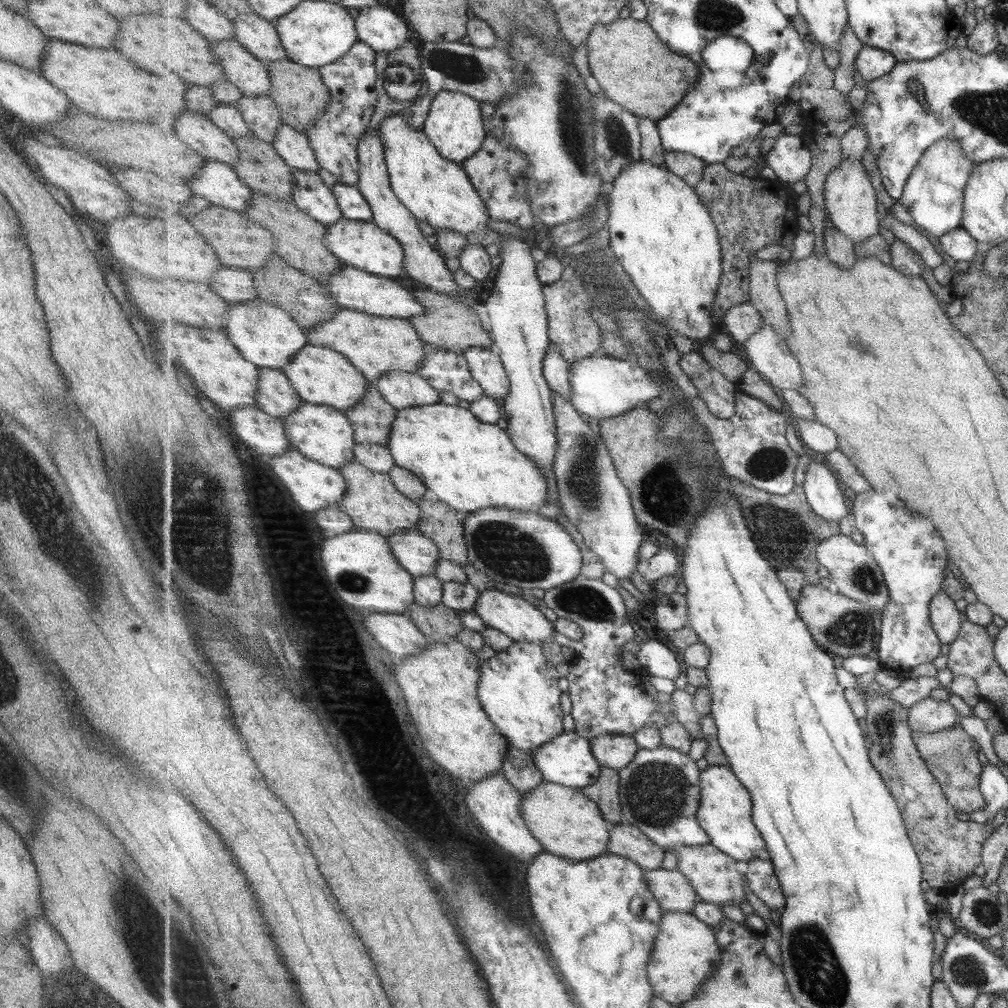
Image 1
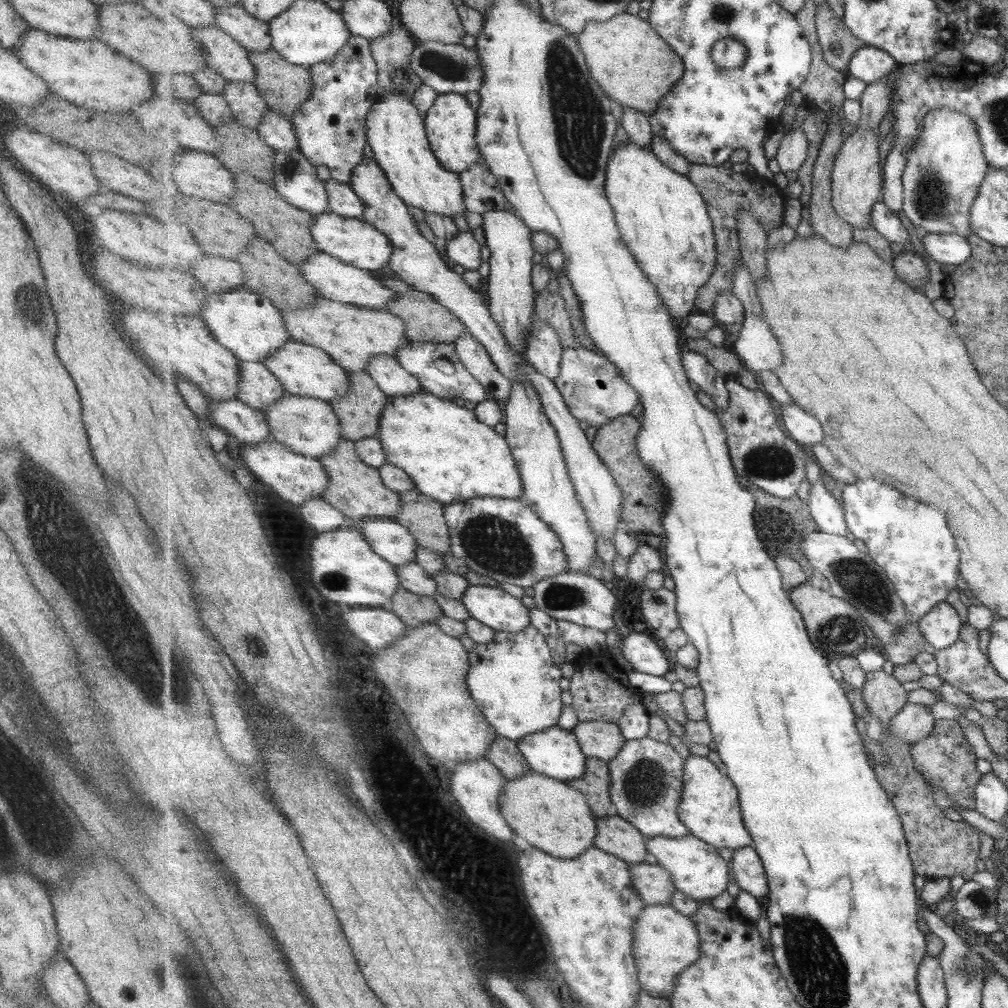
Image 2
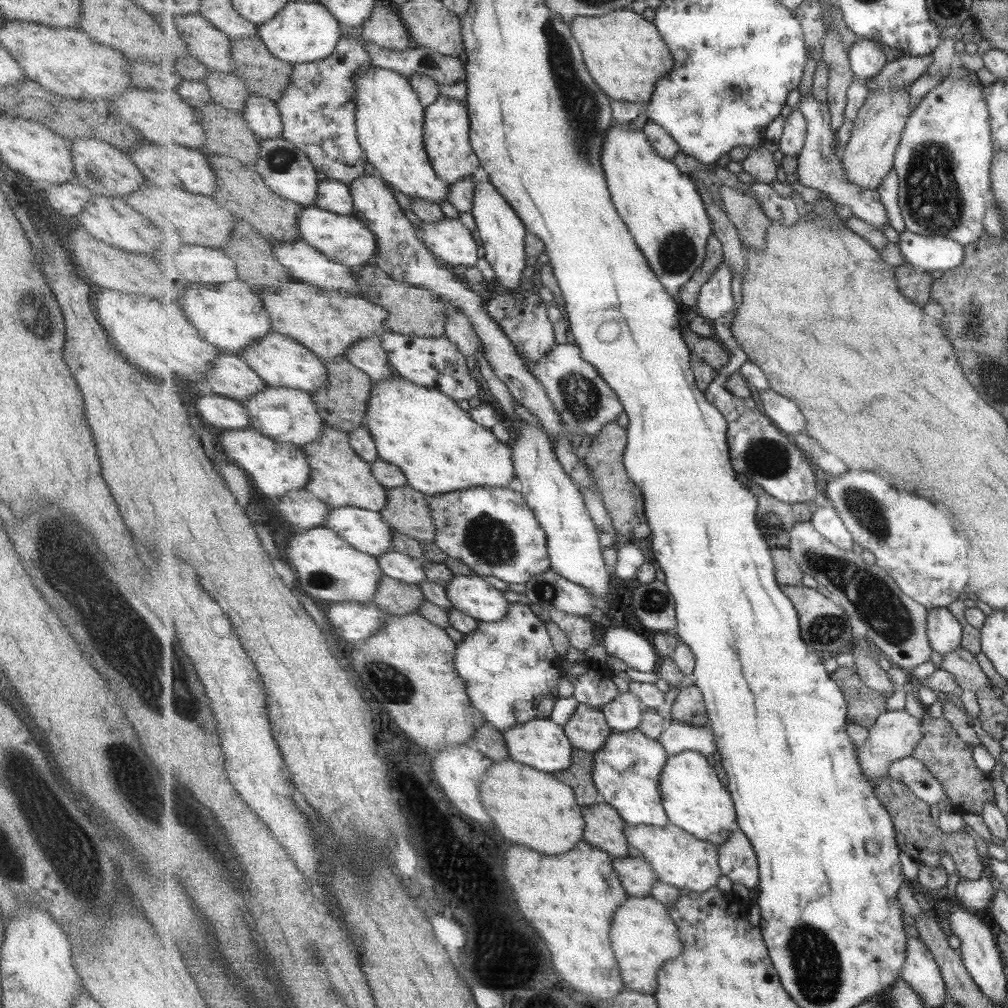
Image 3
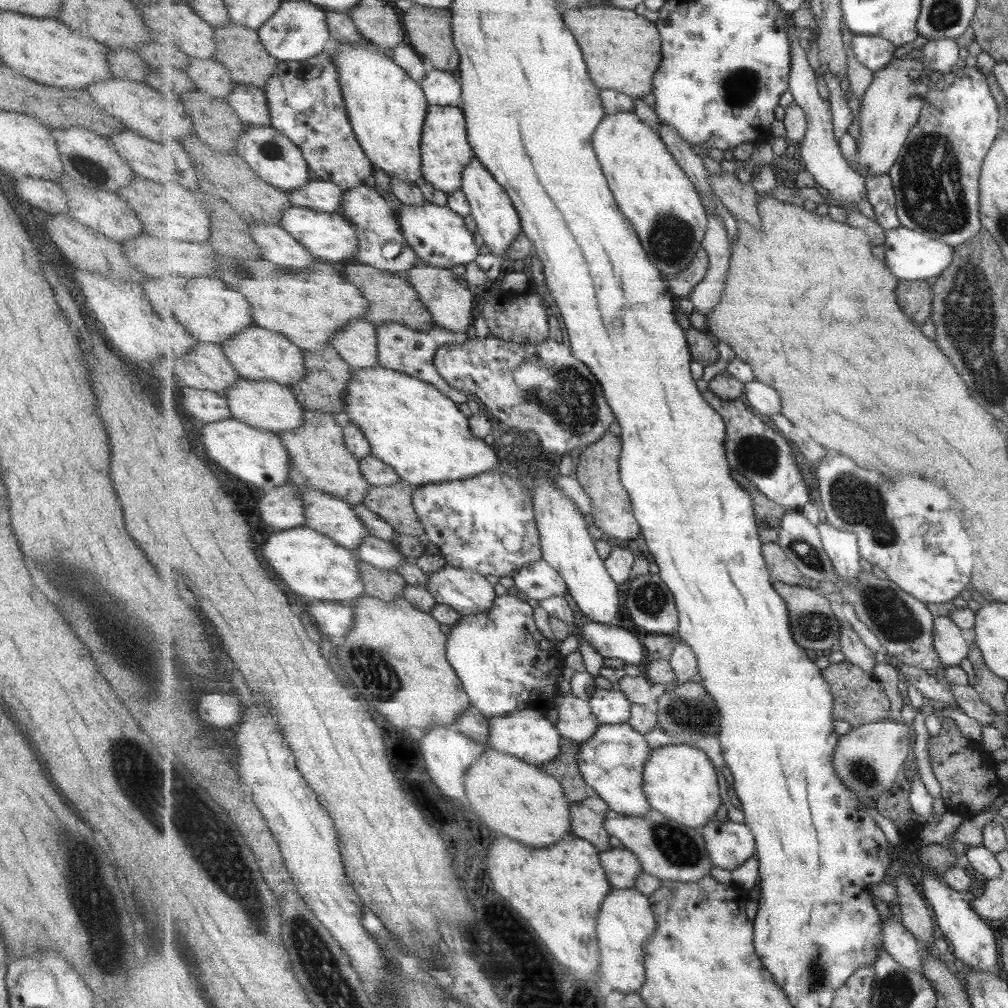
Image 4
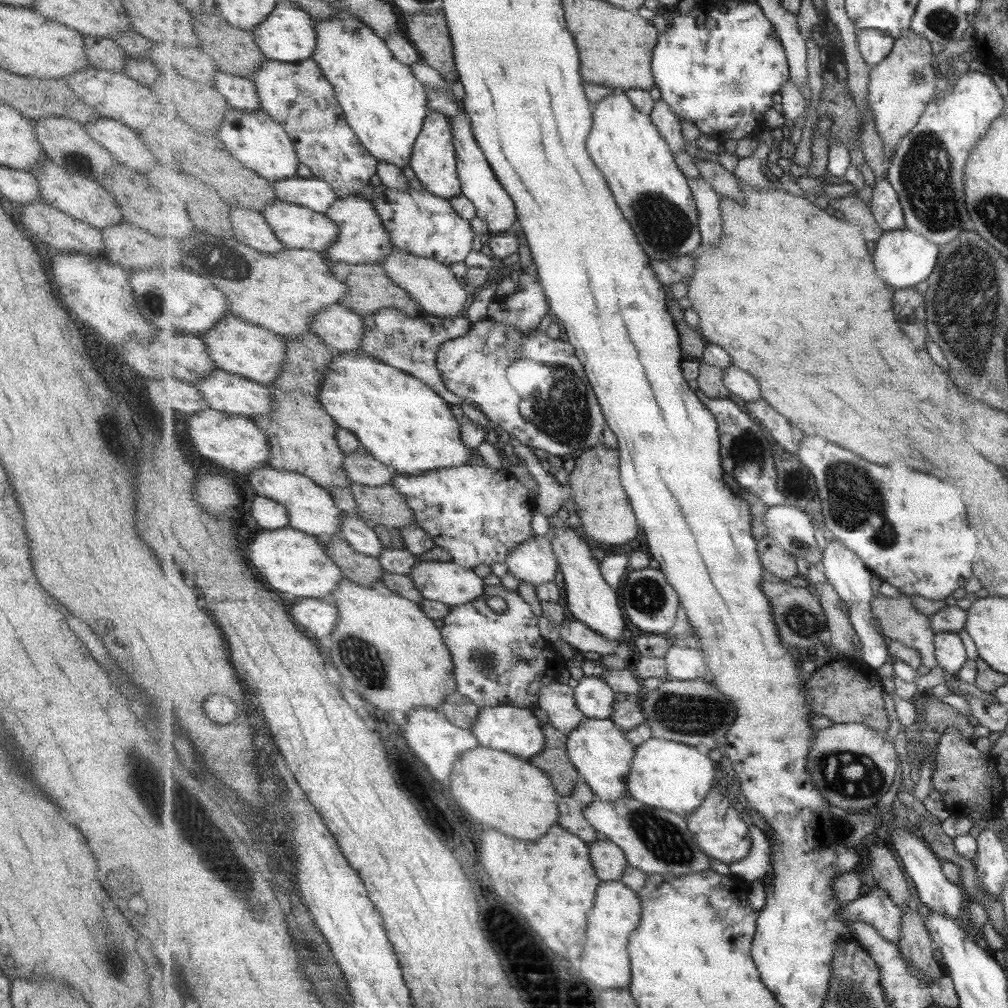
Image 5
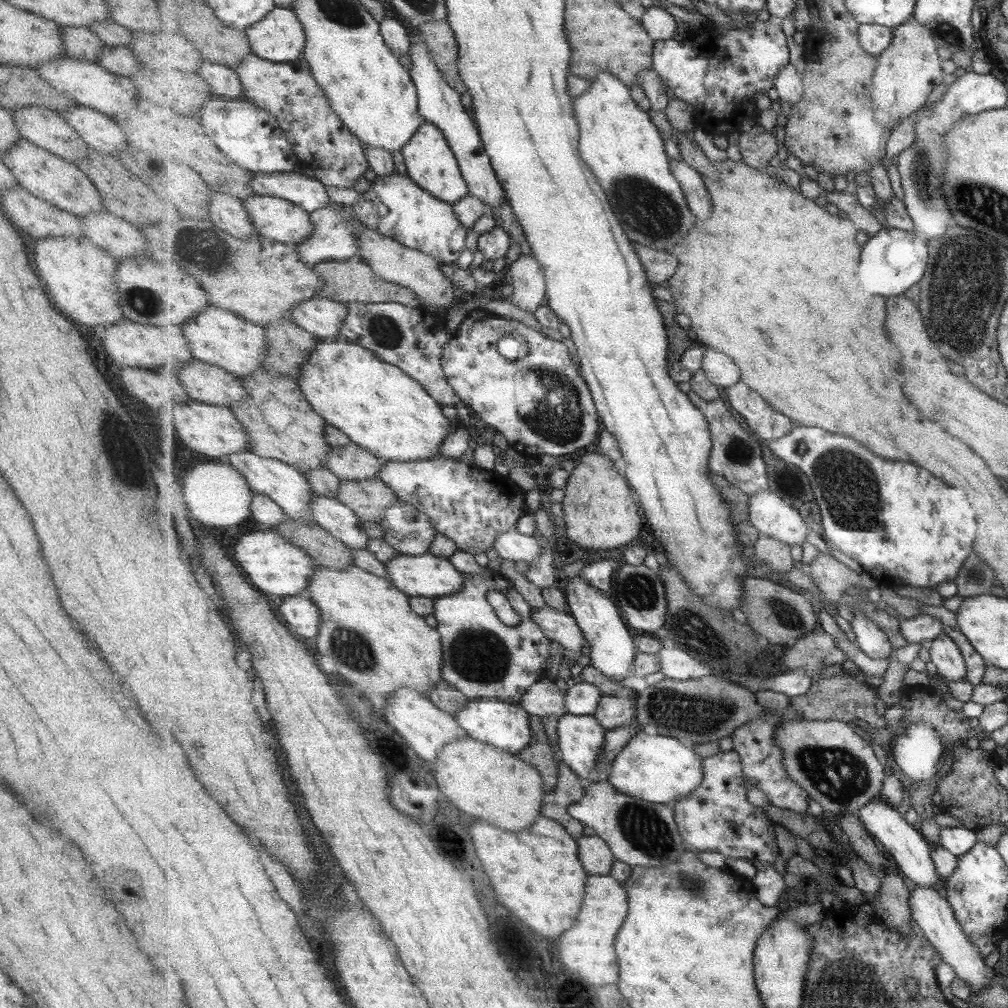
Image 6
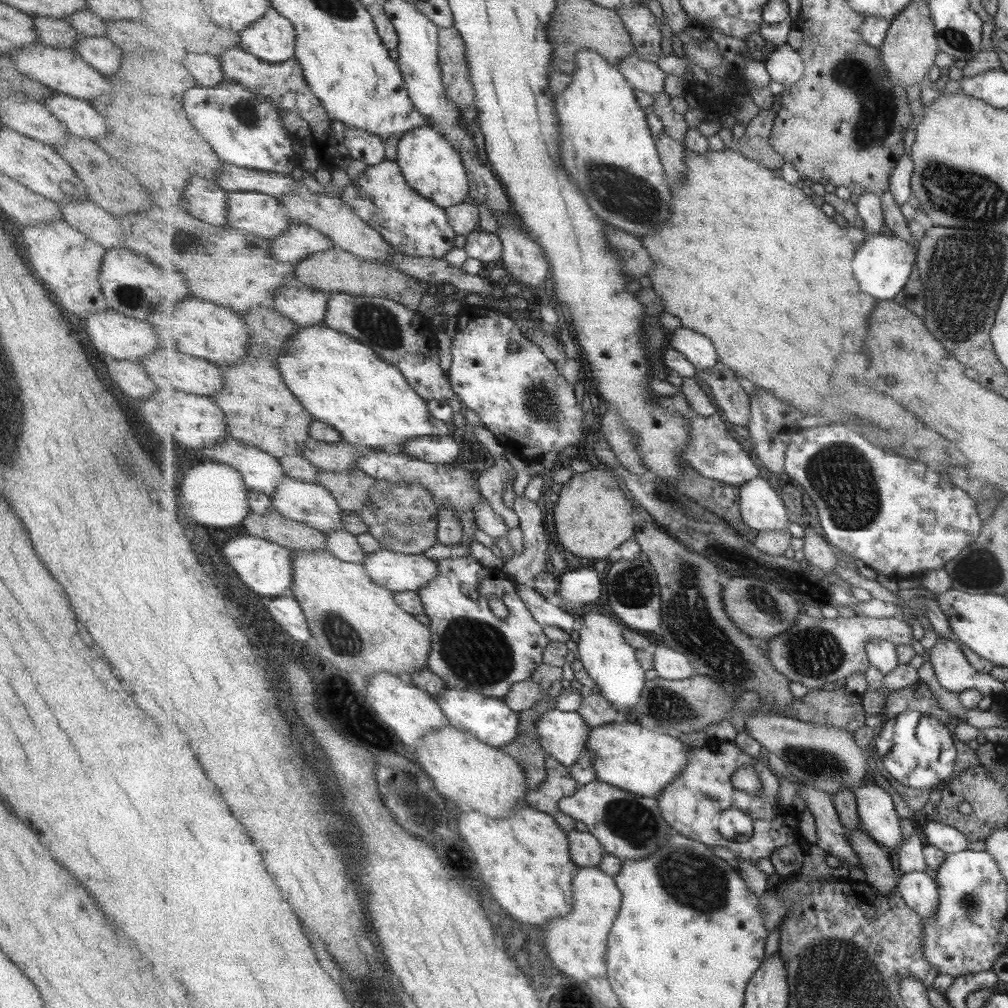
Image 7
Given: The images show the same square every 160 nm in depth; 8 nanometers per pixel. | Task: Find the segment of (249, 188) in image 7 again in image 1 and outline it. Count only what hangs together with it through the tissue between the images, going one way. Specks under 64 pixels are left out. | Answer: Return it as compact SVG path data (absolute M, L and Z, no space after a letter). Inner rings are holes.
M337 182L333 190L344 218L367 222L374 221L371 205L357 186L347 186Z

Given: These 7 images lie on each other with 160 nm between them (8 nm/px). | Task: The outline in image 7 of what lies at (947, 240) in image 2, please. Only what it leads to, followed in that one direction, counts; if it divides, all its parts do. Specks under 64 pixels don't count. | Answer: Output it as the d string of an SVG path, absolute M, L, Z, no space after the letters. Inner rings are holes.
M885 235L866 236L865 243L858 248L853 266L855 276L861 282L861 288L879 298L879 300L893 300L897 294L905 288L913 272L914 264L919 259L919 252L912 244L896 235L888 237Z

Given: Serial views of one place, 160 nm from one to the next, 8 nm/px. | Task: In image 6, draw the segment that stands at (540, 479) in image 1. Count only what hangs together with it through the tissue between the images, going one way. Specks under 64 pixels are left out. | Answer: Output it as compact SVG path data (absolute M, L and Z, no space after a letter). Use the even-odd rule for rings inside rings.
M340 337L318 339L316 349L302 364L297 381L319 416L383 463L443 456L442 444L451 434L451 420L419 381L363 345Z

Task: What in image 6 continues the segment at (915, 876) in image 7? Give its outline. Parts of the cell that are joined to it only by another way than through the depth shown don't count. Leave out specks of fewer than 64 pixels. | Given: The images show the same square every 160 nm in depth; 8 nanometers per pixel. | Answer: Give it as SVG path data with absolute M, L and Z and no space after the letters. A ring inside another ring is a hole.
M923 885L915 886L910 894L910 905L913 909L913 918L922 926L923 932L935 945L936 949L943 955L943 960L953 970L957 977L967 981L972 990L972 997L976 992L988 987L988 978L993 975L992 970L986 968L984 959L978 955L976 948L967 940L966 932L957 920L957 915L944 892L934 889L933 887L924 887Z

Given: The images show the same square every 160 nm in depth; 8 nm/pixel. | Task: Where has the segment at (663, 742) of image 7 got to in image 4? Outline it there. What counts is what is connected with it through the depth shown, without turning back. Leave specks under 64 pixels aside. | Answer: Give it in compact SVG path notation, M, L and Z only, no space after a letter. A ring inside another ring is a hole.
M693 744L662 746L647 759L643 792L653 809L687 826L704 828L721 808L716 768L710 756Z

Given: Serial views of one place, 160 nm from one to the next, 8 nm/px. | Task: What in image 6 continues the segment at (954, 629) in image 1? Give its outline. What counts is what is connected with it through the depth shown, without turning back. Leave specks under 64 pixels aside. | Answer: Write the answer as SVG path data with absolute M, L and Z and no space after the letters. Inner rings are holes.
M946 633L929 643L932 662L946 682L966 682L967 666L962 650Z

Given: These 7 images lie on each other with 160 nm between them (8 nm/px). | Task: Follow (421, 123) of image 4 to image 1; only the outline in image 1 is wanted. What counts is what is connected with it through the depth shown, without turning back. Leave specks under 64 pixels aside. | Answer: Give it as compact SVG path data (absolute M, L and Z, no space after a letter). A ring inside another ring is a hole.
M399 111L385 118L378 130L387 156L387 167L389 168L392 189L399 200L402 200L407 208L410 208L418 221L426 222L435 231L451 230L461 234L474 232L478 236L481 236L482 232L488 229L487 222L491 217L489 217L482 196L479 196L478 190L471 183L470 176L467 175L463 166L459 166L454 161L443 157L423 129L415 128L406 119L403 111Z

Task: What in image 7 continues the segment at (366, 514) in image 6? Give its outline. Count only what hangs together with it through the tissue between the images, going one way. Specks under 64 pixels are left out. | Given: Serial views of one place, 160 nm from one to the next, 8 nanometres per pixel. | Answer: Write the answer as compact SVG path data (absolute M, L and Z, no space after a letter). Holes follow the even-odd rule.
M358 467L344 471L318 469L318 483L330 489L343 511L359 513L375 486L376 479Z

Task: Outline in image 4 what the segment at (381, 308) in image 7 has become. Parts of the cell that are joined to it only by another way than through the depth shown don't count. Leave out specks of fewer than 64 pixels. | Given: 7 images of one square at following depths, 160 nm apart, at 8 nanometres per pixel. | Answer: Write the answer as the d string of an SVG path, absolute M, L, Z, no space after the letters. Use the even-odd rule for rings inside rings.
M387 321L377 326L377 329L379 362L385 368L390 368L419 380L427 381L429 384L435 385L441 392L446 393L457 404L467 402L471 398L458 388L453 388L442 377L434 363L434 358L439 347L467 342L469 340L467 331L453 332L451 329L437 324L433 325L431 330L420 331L419 329L412 329L399 321Z

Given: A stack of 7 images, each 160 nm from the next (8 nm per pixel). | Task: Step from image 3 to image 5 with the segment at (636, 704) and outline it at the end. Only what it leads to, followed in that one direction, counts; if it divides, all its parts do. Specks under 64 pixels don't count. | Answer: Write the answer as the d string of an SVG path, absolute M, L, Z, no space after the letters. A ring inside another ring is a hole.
M584 676L574 688L577 705L586 718L609 719L615 707L615 691L600 676Z

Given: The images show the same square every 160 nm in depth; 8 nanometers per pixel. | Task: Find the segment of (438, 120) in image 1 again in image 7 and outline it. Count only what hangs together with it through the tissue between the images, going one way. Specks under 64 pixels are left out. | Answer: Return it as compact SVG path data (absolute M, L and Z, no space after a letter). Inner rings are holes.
M433 126L414 128L404 134L398 150L397 163L407 178L407 183L419 195L446 209L469 200L471 183L467 169L463 165L460 152L441 130Z

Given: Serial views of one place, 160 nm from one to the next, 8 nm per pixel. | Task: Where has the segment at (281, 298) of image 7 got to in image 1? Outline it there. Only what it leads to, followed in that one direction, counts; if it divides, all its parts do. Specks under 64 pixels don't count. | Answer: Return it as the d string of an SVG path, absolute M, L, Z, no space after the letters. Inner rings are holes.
M389 371L381 375L375 383L385 400L399 411L439 402L439 391L418 372Z

